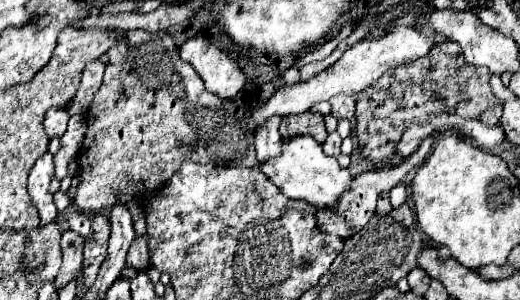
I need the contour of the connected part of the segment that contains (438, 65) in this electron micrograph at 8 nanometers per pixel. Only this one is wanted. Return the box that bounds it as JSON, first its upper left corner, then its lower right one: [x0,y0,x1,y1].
[355,40,501,160]

